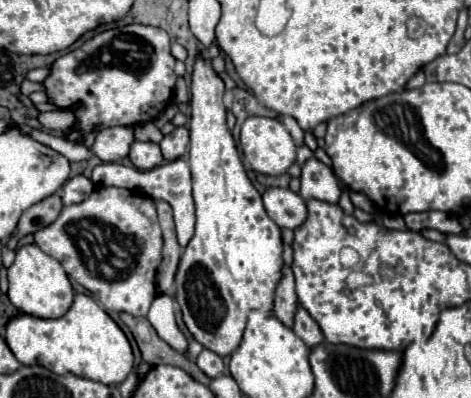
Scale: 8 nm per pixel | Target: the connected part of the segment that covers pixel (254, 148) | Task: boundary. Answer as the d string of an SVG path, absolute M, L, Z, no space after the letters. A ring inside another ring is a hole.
M248 117L242 123L240 145L250 167L264 175L282 175L296 161L296 145L274 117Z

